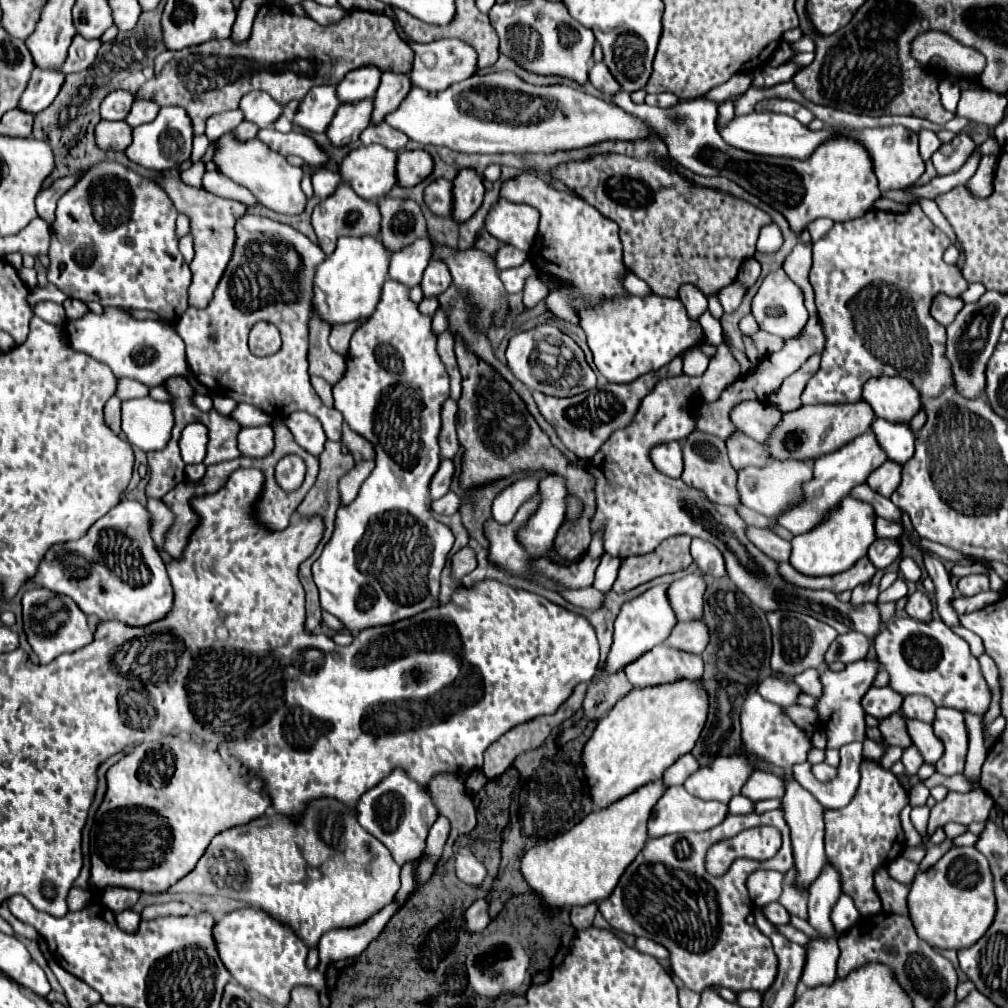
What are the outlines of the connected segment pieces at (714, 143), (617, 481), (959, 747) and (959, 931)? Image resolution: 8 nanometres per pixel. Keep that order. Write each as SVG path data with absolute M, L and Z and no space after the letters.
M620 90L612 96L612 102L630 114L638 114L654 126L666 126L666 118L682 116L686 118L686 134L670 126L670 142L666 142L668 152L682 166L690 168L700 176L726 176L750 194L758 196L762 202L780 210L794 232L802 232L816 218L832 218L834 222L854 220L868 210L876 198L880 198L878 180L870 160L870 152L846 132L838 132L826 142L822 142L806 160L798 158L770 158L750 154L732 146L726 146L716 132L716 116L720 102L708 98L696 98L690 102L680 102L670 110L652 108L648 104L634 104L630 94Z
M720 344L716 348L716 354L710 358L710 366L708 370L698 376L698 378L690 378L686 374L678 376L678 378L666 378L666 382L658 382L658 386L642 400L642 406L638 410L638 414L634 416L634 422L630 426L626 426L626 430L616 430L606 444L602 444L602 450L598 450L598 454L588 462L588 472L596 478L596 502L598 502L598 510L596 516L592 520L592 532L596 532L598 528L604 526L604 550L614 556L614 558L628 558L628 556L640 556L640 554L650 554L654 552L666 538L670 536L678 536L678 534L688 534L692 538L704 538L708 542L712 542L724 556L726 560L726 572L730 576L732 582L736 582L736 586L762 610L770 612L770 610L794 610L794 612L802 612L802 614L810 614L812 618L832 626L838 634L846 634L850 630L858 630L862 634L866 634L868 638L876 636L880 630L880 610L878 606L854 606L852 602L840 602L836 598L834 592L830 590L810 590L810 588L800 588L794 584L788 584L780 572L778 572L778 564L768 558L762 550L758 550L746 536L746 528L748 524L728 506L718 506L714 502L710 502L706 498L706 494L702 494L696 488L686 486L682 480L676 478L668 478L664 474L660 474L652 460L650 460L650 450L658 444L664 444L666 438L686 438L688 432L694 430L694 418L692 412L688 410L688 398L690 396L700 396L702 400L710 402L714 398L718 398L718 394L732 384L734 380L740 378L740 364L738 360L730 354L726 344Z
M938 708L932 726L946 746L946 754L942 756L942 762L938 762L936 772L942 772L946 776L962 772L968 752L968 730L964 714L958 714L958 710Z
M974 846L950 848L926 872L918 872L908 894L910 916L916 934L940 950L962 950L974 946L990 928L996 914L994 878L990 864Z

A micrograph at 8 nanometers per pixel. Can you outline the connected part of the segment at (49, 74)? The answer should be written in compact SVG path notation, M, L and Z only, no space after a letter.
M36 68L28 82L26 92L22 94L22 102L18 108L30 114L38 114L40 110L48 108L54 102L62 84L64 84L64 74L60 70Z

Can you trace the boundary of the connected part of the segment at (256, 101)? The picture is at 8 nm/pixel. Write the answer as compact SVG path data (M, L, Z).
M250 92L240 102L240 110L244 112L246 120L258 124L260 128L266 128L276 122L276 118L282 114L282 106L270 98L270 94L262 92Z

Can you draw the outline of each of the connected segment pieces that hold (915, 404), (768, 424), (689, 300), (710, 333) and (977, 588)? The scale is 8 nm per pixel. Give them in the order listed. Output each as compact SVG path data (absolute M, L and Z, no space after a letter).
M880 376L872 378L864 386L862 398L870 402L878 418L910 422L920 410L920 392L914 384L902 376Z
M742 402L742 406L736 406L730 416L738 430L746 432L746 436L760 444L766 444L770 432L782 420L782 410L778 410L778 406L770 406L770 402L766 406L758 402Z
M682 284L678 290L678 296L684 302L686 310L690 312L690 318L698 318L708 308L706 296L694 284Z
M706 310L700 318L698 318L698 322L702 324L702 328L704 328L704 336L706 336L706 342L720 342L720 334L722 334L722 326L720 326L720 322Z
M970 574L970 576L960 578L958 590L962 592L962 596L976 596L980 592L990 590L990 580L984 574Z

